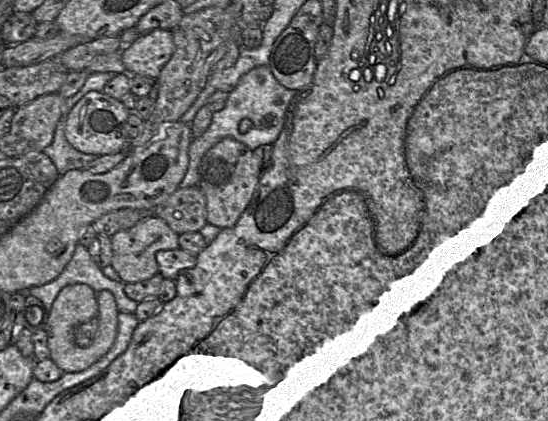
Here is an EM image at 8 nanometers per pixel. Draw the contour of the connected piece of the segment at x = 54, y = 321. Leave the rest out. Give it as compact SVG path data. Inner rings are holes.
M82 283L63 287L52 304L45 327L50 359L64 373L86 370L102 358L114 344L118 333L118 314L115 298L108 290L96 293L89 285ZM94 317L98 319L98 330L94 341L88 347L77 346L75 343L76 328Z

